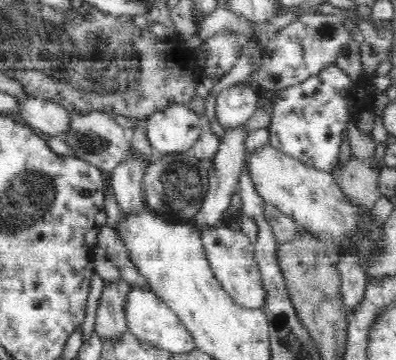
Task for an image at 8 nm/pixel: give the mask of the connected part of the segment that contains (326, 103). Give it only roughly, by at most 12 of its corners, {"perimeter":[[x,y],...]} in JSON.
{"perimeter":[[335,64],[279,91],[270,144],[338,161],[357,85]]}

